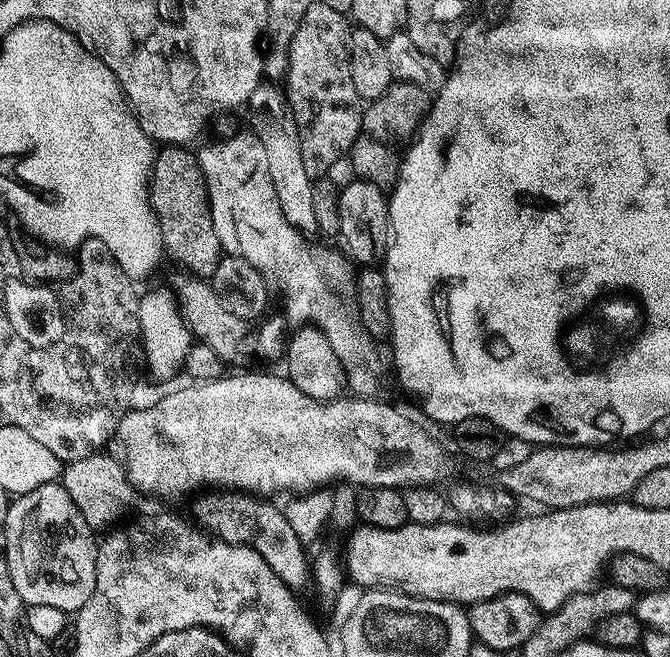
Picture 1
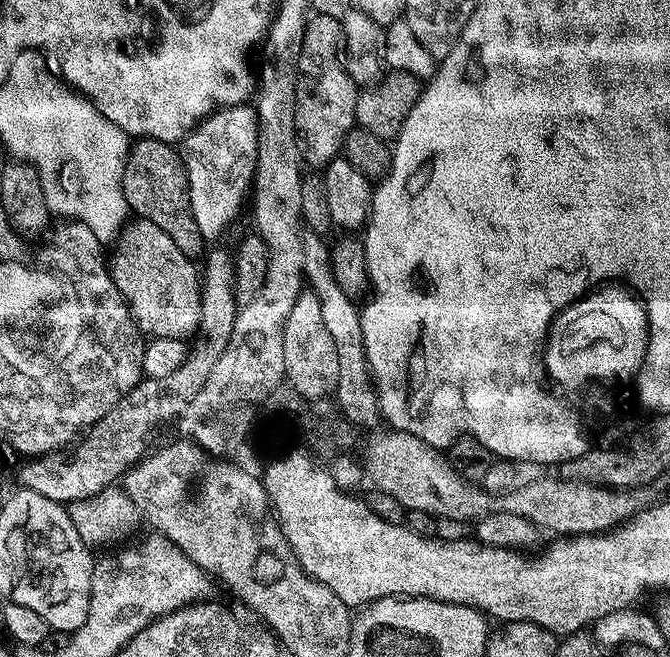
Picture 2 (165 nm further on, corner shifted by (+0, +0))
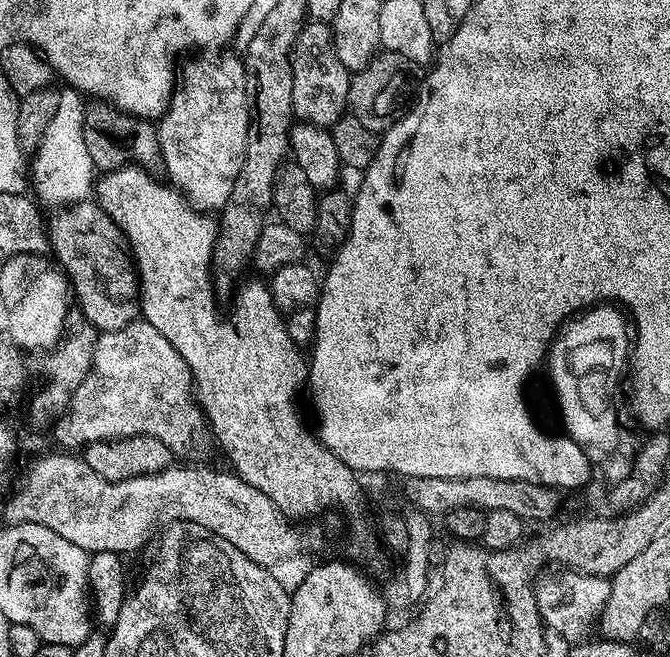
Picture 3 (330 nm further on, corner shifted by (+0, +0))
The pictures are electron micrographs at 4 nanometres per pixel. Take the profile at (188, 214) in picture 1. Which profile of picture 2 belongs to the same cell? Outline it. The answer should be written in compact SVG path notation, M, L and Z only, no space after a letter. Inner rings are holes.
M151 138L137 139L124 159L122 190L129 209L139 219L154 222L190 258L201 255L200 247L205 247L206 241L198 230L198 222L194 222L184 157L173 145Z

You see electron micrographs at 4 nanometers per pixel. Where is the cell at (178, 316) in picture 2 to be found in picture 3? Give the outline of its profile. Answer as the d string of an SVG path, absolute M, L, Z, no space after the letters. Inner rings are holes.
M81 202L78 204L73 204L71 206L65 207L63 210L57 211L56 217L53 218L52 222L50 220L50 248L54 253L54 259L62 269L65 276L68 278L68 283L70 285L71 291L74 293L74 300L80 303L80 308L84 311L84 316L89 325L93 329L99 330L100 332L113 332L114 330L122 330L127 324L131 324L133 320L137 319L138 316L138 272L134 267L134 261L130 255L130 249L124 239L123 232L112 219L110 214L106 214L106 210L102 210L99 204L95 202Z

